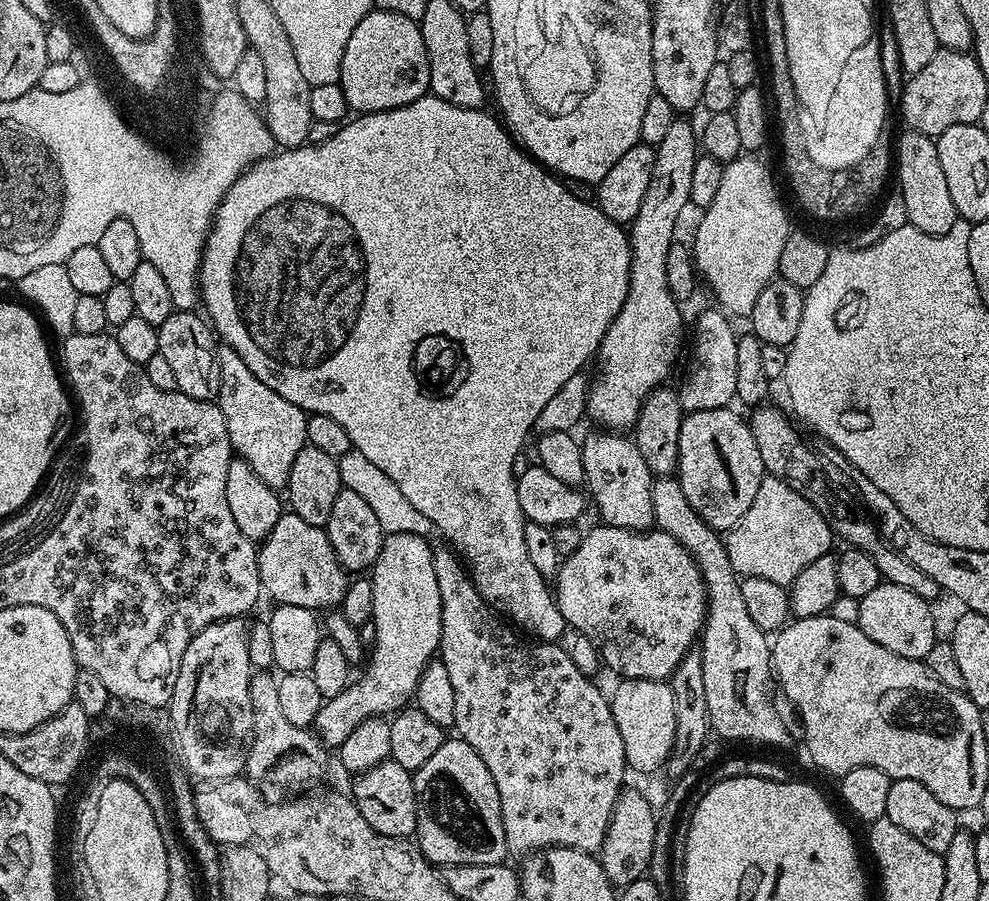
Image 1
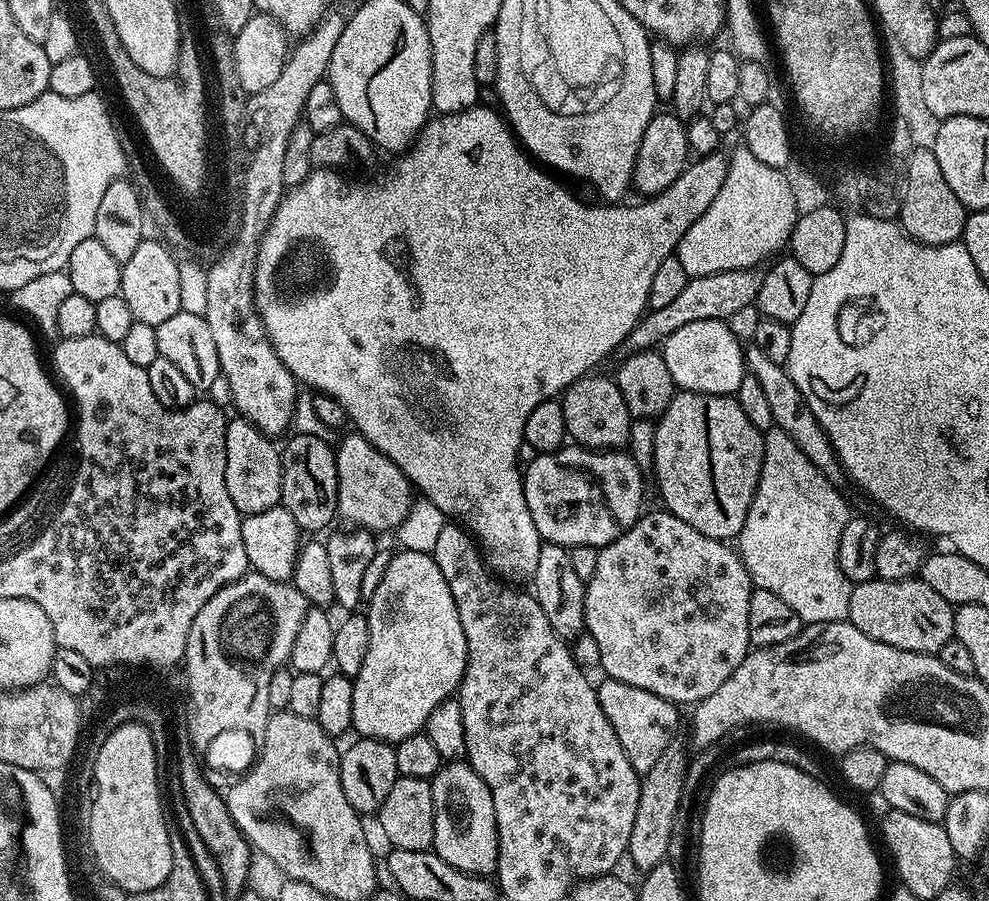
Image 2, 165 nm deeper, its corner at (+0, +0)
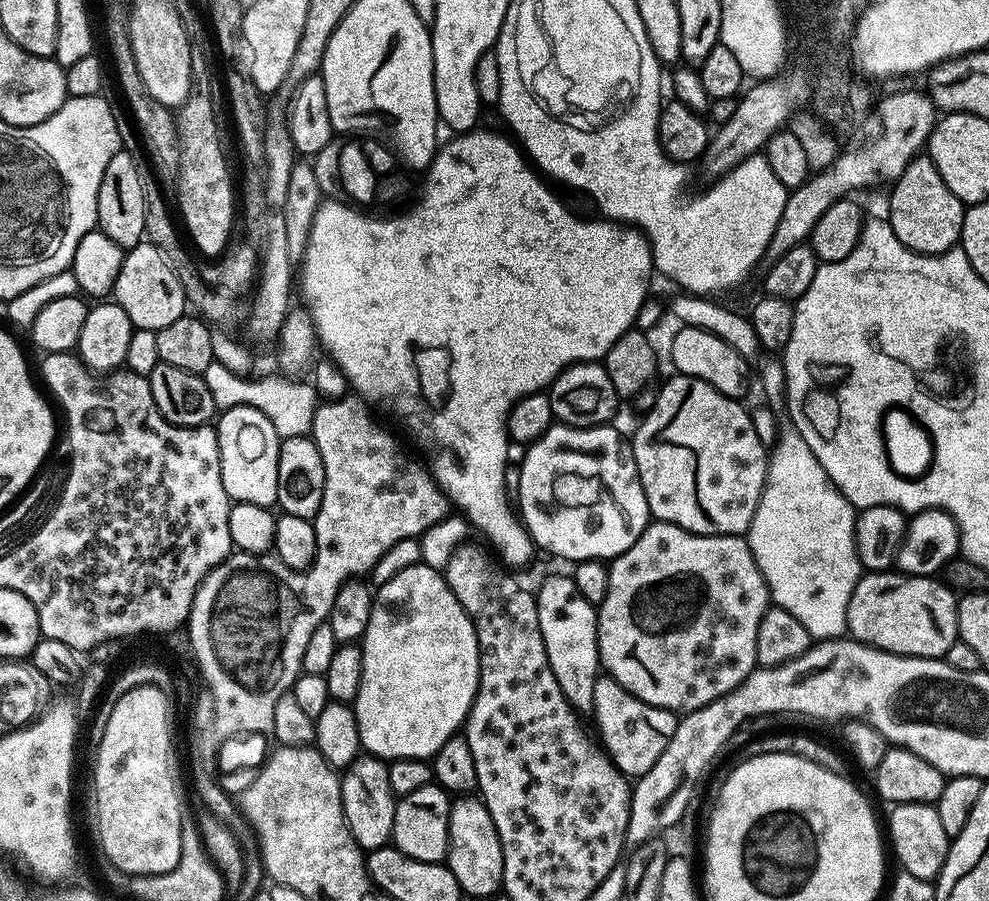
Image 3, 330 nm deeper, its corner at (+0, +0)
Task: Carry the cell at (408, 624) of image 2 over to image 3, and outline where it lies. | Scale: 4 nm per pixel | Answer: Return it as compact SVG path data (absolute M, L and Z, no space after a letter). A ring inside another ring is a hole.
M423 562L414 566L406 566L399 574L394 574L390 582L379 585L372 597L372 609L370 610L370 622L366 622L364 639L362 641L362 682L358 686L358 694L354 701L354 711L358 722L358 734L360 735L360 747L369 756L377 756L378 759L391 762L402 758L431 761L442 746L452 736L457 735L463 729L472 704L476 700L478 690L478 678L480 677L480 647L474 626L458 598L454 598L454 590L444 581L441 569L431 568Z

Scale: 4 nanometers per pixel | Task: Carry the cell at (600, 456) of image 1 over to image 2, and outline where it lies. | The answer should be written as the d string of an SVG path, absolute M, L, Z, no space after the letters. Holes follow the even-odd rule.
M589 374L580 380L575 380L573 384L565 388L562 393L560 405L562 414L566 418L566 430L579 447L591 448L593 450L620 450L625 447L630 438L630 426L634 417L626 406L626 398L622 398L622 390L618 390L615 379L611 375L596 376L600 374Z

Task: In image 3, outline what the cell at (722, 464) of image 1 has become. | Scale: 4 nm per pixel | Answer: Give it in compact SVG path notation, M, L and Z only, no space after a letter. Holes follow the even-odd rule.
M672 374L672 377L665 382L656 392L656 401L649 412L643 413L640 425L636 428L636 433L630 436L634 462L638 466L638 478L642 482L642 490L646 494L648 503L648 514L653 521L662 524L673 524L687 532L693 532L699 536L744 536L754 518L755 508L760 501L760 495L764 488L764 479L768 473L769 449L765 448L764 443L758 439L758 433L754 431L751 411L743 408L739 399L722 394L714 390L706 382L698 378L690 378L679 374Z

